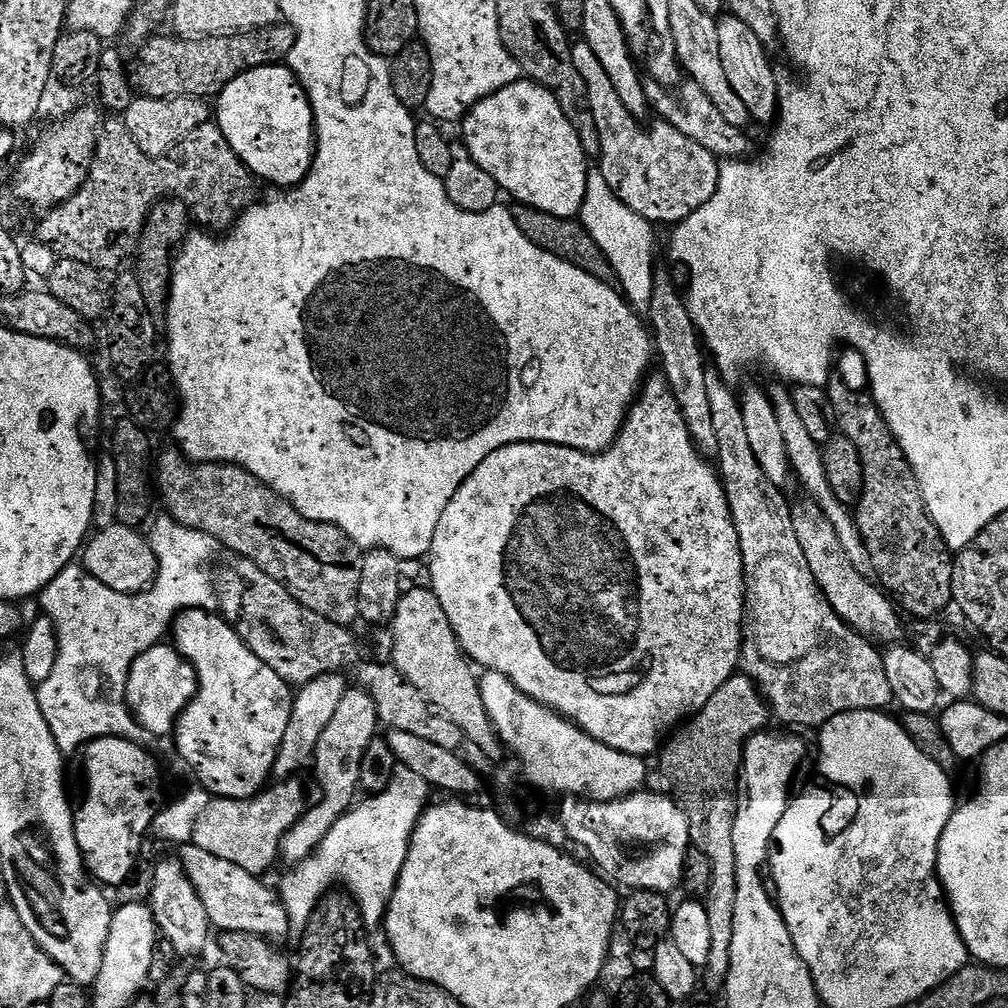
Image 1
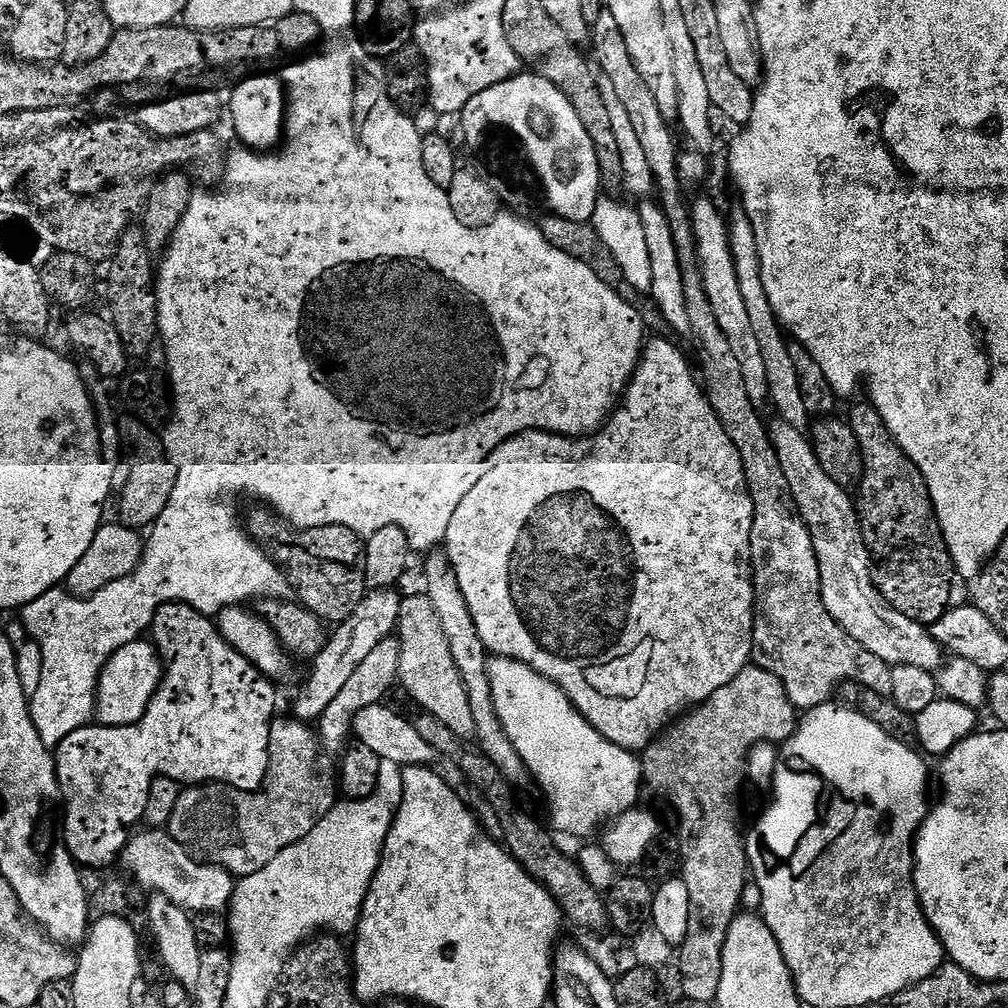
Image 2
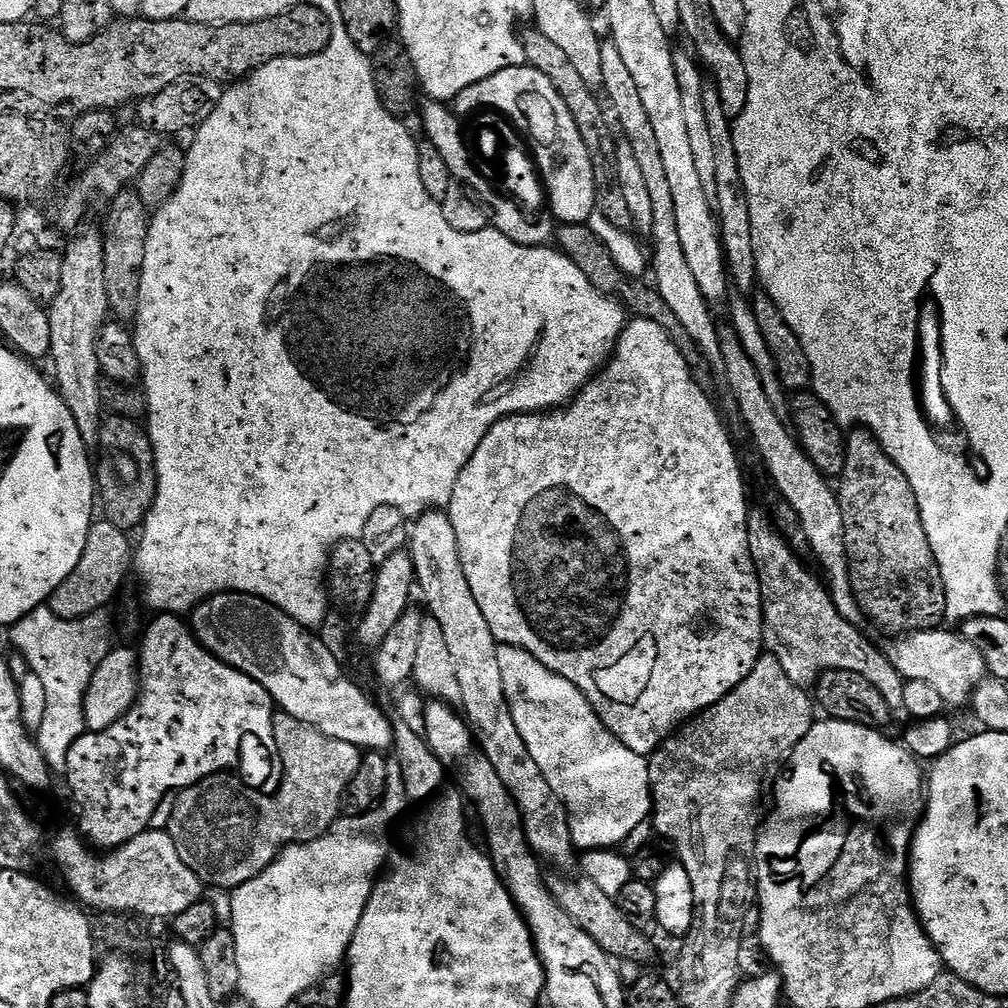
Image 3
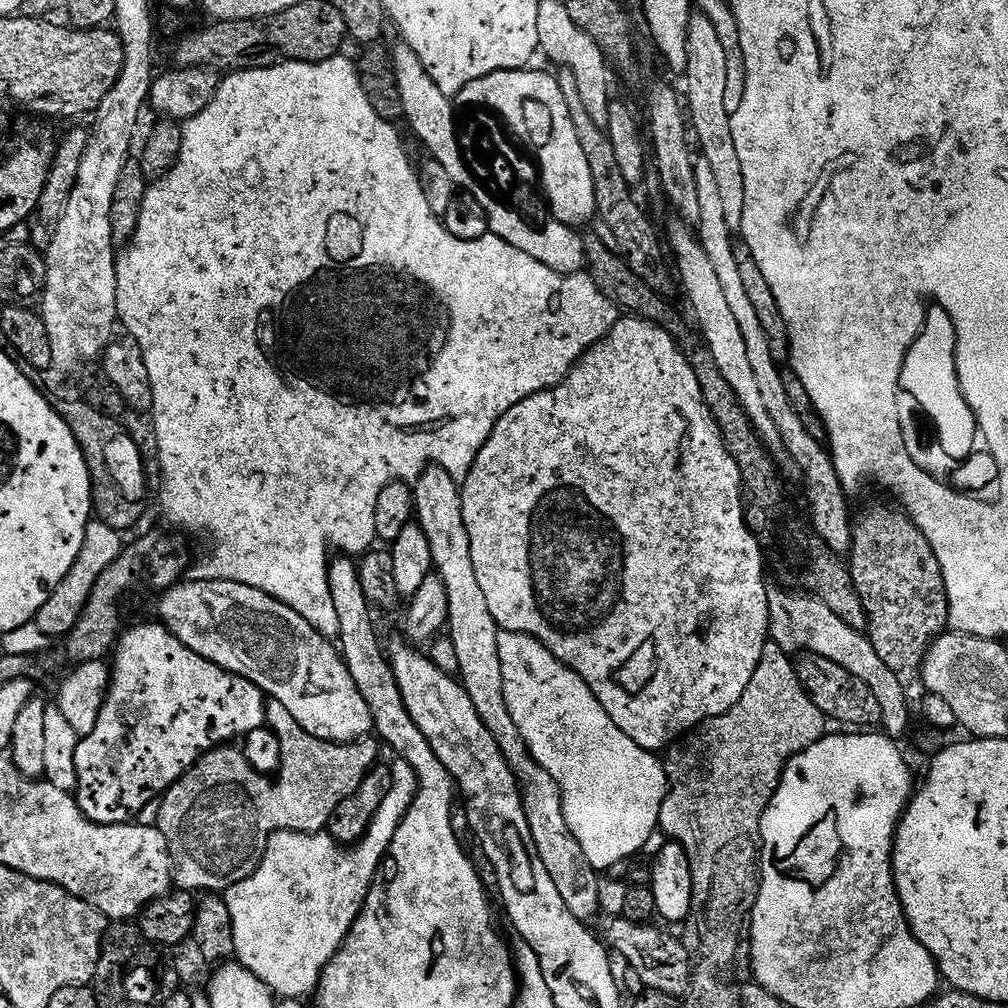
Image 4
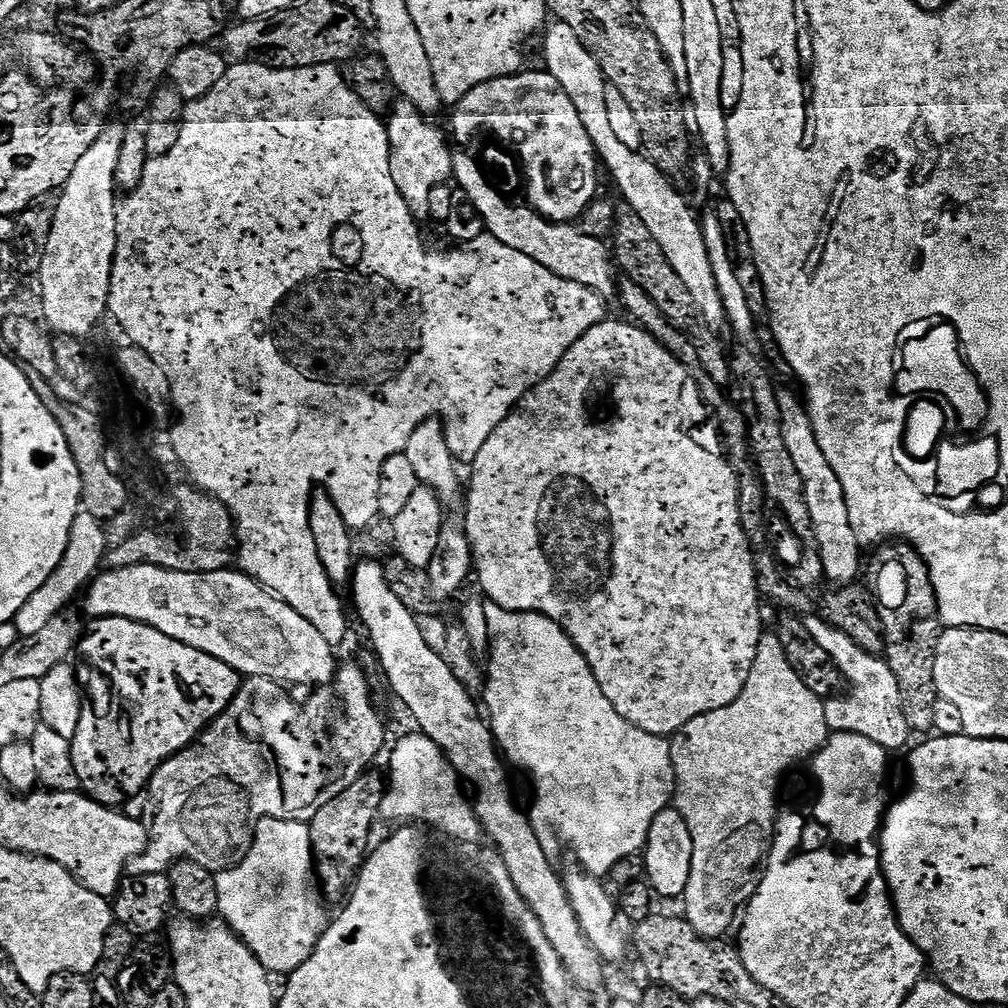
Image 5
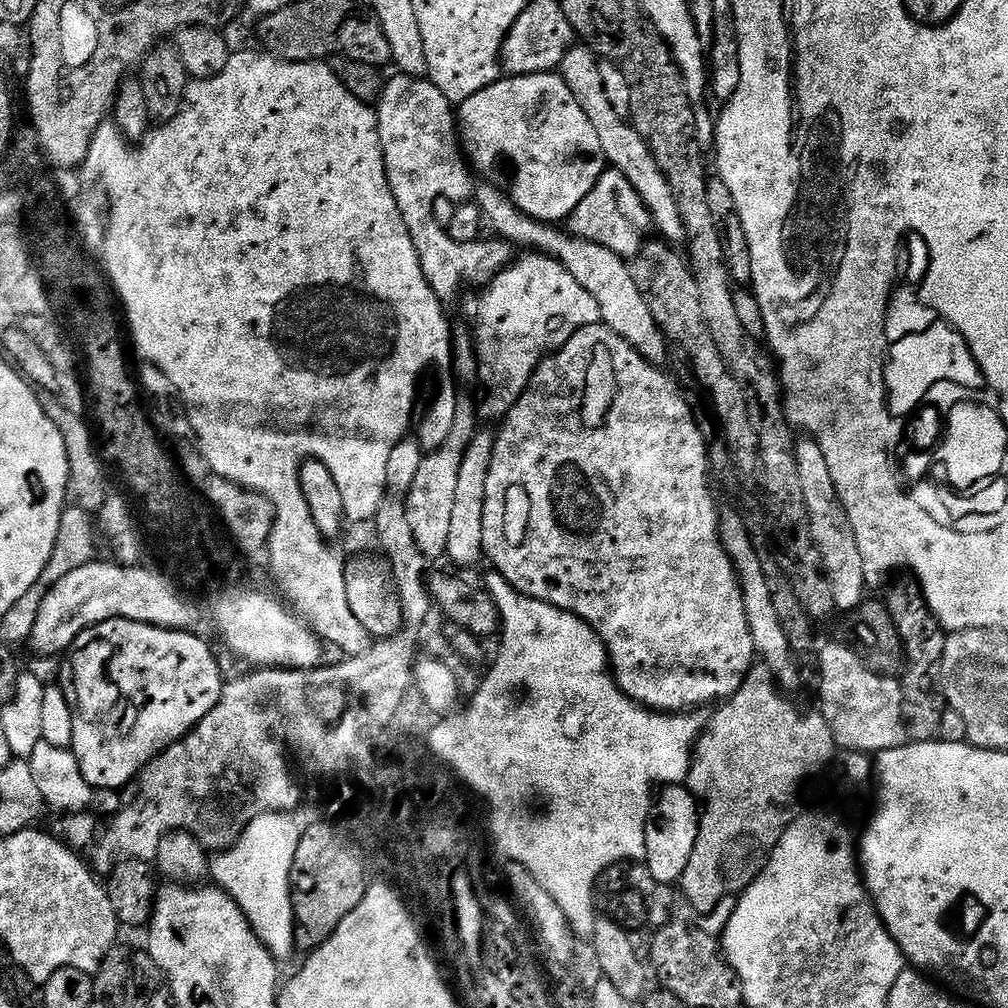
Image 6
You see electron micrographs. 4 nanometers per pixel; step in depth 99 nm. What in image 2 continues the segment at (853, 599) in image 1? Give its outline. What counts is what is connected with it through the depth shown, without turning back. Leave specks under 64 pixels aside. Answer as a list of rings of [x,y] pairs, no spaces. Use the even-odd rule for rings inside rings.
[[[776,418],[773,421],[767,425],[768,439],[774,446],[796,515],[808,527],[814,542],[820,571],[820,593],[830,618],[834,618],[854,642],[862,642],[870,654],[882,658],[882,662],[890,666],[918,666],[935,673],[945,663],[946,652],[925,625],[894,610],[894,606],[890,606],[876,589],[870,557],[862,547],[853,497],[822,470],[812,441],[805,433],[794,430],[794,426],[785,420]]]

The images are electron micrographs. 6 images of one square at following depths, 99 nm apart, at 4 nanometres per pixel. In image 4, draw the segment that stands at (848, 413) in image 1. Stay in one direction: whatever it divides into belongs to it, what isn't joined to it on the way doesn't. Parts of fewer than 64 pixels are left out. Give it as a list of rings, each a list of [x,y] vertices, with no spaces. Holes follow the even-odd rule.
[[[868,508],[864,516],[855,517],[852,526],[850,567],[852,581],[868,615],[868,641],[874,646],[874,650],[878,650],[878,658],[882,658],[882,662],[886,662],[886,666],[894,670],[894,678],[898,678],[902,694],[906,694],[910,702],[920,702],[926,695],[924,658],[935,640],[945,635],[948,628],[948,595],[946,582],[942,578],[942,566],[926,534],[918,530],[918,526],[907,512],[896,508]]]

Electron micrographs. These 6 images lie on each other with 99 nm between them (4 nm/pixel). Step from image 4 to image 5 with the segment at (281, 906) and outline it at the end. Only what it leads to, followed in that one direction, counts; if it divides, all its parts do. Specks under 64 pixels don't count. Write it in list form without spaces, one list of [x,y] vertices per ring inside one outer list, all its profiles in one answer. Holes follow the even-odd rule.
[[[278,818],[260,820],[250,854],[238,866],[216,876],[216,889],[223,923],[272,974],[298,970],[314,954],[330,923],[314,875],[312,829],[302,822]]]

